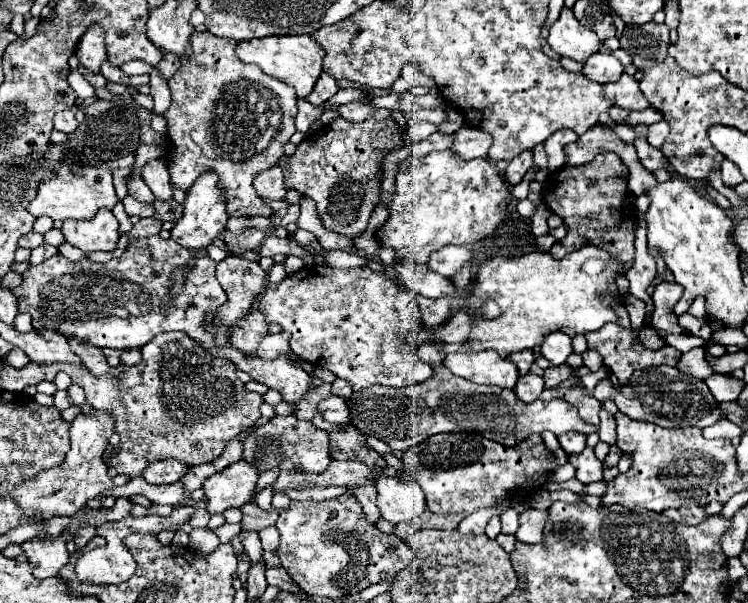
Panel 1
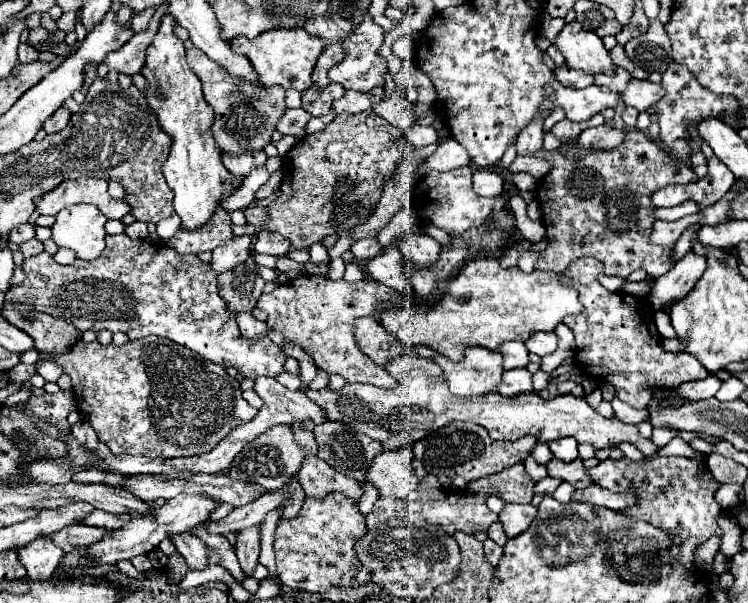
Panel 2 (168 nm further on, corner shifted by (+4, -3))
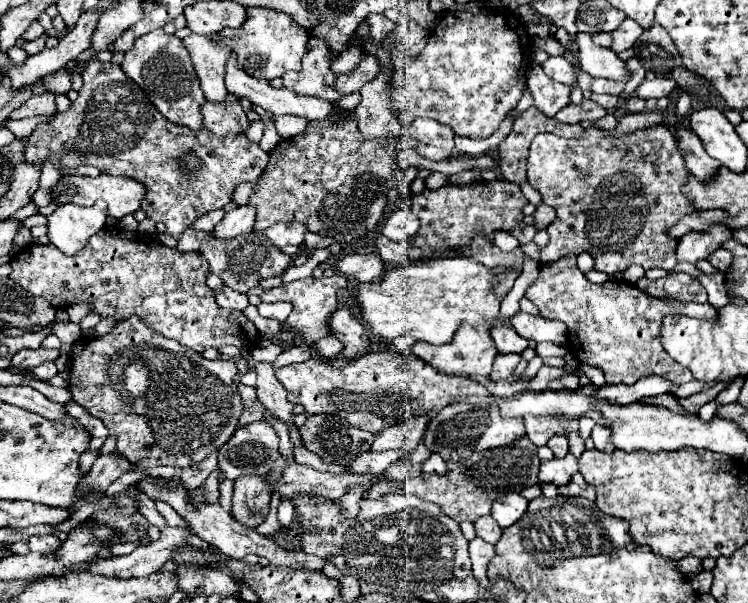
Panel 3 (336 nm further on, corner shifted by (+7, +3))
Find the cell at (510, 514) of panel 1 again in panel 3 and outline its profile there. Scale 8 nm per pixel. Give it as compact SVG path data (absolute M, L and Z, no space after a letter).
M484 516L484 518L476 520L474 528L476 528L476 536L482 538L484 542L488 542L488 544L496 544L502 536L502 530L492 516Z

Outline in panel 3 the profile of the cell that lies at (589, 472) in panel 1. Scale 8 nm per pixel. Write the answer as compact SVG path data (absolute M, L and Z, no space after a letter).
M568 452L564 458L552 458L552 460L544 460L540 464L540 474L538 480L540 482L552 482L556 486L568 484L568 480L572 478L572 474L578 472L578 460Z

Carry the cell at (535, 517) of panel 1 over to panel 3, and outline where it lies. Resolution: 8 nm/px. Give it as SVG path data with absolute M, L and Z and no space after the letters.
M512 492L512 494L506 494L494 502L492 516L500 528L508 528L516 520L520 520L520 516L526 512L526 508L528 508L528 500L522 498L520 494Z

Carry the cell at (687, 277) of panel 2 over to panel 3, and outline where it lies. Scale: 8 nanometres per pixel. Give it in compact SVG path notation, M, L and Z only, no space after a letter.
M716 226L708 228L708 232L696 232L692 230L688 236L682 236L678 242L678 260L686 260L690 264L696 264L702 258L708 258L714 250L718 250L724 240L732 236L732 230L726 226Z

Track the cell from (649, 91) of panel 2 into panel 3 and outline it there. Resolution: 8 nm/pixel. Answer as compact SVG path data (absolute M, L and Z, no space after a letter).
M670 78L644 80L636 88L636 96L644 98L644 100L648 100L648 98L662 98L662 96L668 96L674 88L676 88L676 80L670 80Z

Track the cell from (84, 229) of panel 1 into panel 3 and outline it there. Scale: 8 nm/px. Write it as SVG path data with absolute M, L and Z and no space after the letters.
M96 202L90 208L82 208L76 204L60 204L48 216L48 238L50 242L72 256L80 252L88 238L104 228L106 222L106 204Z

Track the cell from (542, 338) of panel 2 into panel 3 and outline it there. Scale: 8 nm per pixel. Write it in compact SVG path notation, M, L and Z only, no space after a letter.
M518 312L514 314L514 318L510 320L512 328L526 340L534 340L534 342L560 342L564 344L566 338L566 328L564 324L560 324L560 320L548 320L548 318L540 318L540 316L532 316L526 312Z

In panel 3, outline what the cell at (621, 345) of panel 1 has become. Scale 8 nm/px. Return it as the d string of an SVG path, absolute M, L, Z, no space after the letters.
M564 256L554 264L542 264L540 276L526 290L526 298L534 302L540 316L550 320L562 320L568 326L568 350L580 364L590 364L604 370L608 384L636 384L646 376L660 376L674 384L694 379L688 369L664 352L660 340L660 326L668 314L688 314L694 318L716 316L716 310L706 304L662 300L654 298L624 280L608 280L604 284L592 284L576 266L576 256Z

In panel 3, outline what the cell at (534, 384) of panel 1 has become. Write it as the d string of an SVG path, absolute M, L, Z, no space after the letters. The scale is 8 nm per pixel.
M498 354L494 360L494 370L490 374L492 380L506 380L512 376L512 370L522 360L520 354Z

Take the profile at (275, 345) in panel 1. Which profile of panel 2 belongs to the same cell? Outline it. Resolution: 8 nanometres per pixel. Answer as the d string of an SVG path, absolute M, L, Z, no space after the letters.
M239 314L237 324L241 328L243 338L247 338L247 340L257 340L257 338L263 338L263 336L269 334L267 324L259 322L253 314Z

